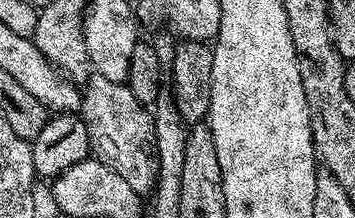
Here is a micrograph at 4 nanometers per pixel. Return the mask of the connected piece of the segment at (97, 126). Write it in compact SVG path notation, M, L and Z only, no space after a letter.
M90 76L83 85L79 116L87 127L92 156L111 167L111 171L123 175L131 191L139 195L152 194L157 183L153 114L142 101L135 99L128 84Z

